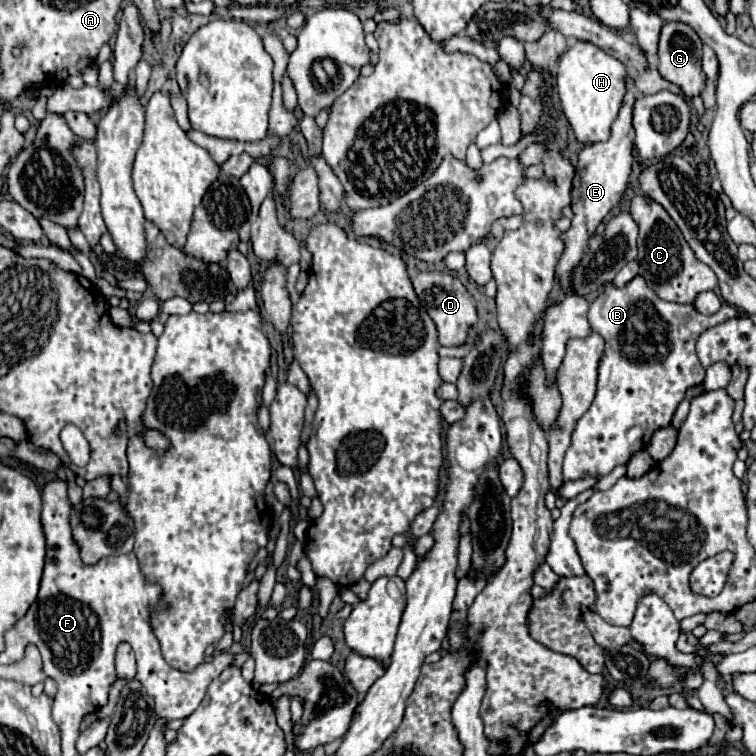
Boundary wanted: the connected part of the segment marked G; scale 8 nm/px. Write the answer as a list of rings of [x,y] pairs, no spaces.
[[[665,22],[663,32],[661,32],[661,40],[659,40],[659,74],[667,82],[679,86],[681,94],[687,100],[699,96],[705,88],[705,74],[701,70],[701,56],[703,56],[701,46],[703,44],[701,44],[697,32],[693,28],[687,28],[687,24]]]

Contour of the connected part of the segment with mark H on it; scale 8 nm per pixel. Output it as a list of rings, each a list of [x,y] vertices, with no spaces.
[[[573,40],[573,44],[559,56],[555,74],[555,90],[561,100],[563,114],[573,126],[575,138],[583,144],[607,140],[627,92],[627,66],[587,40]]]

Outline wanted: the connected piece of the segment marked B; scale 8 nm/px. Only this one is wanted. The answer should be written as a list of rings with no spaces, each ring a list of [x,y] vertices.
[[[635,276],[627,286],[615,288],[611,284],[605,286],[605,290],[595,298],[595,302],[589,304],[589,326],[593,332],[603,336],[605,350],[599,360],[599,378],[597,378],[597,394],[591,404],[591,408],[579,418],[573,436],[571,446],[565,454],[563,462],[563,482],[567,480],[583,480],[589,476],[603,478],[607,476],[615,466],[627,464],[629,458],[643,450],[653,432],[667,428],[673,420],[673,414],[681,400],[685,400],[685,392],[693,386],[699,386],[705,378],[705,368],[699,364],[695,342],[697,338],[731,318],[745,318],[747,314],[743,310],[737,310],[735,306],[723,304],[721,310],[713,316],[703,316],[695,310],[691,304],[667,304],[647,288],[645,280],[641,276]]]

